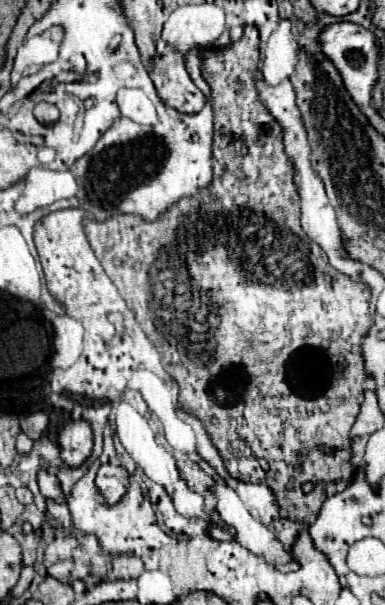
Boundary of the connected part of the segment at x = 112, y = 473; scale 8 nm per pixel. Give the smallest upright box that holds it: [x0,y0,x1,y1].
[96,465,128,505]

